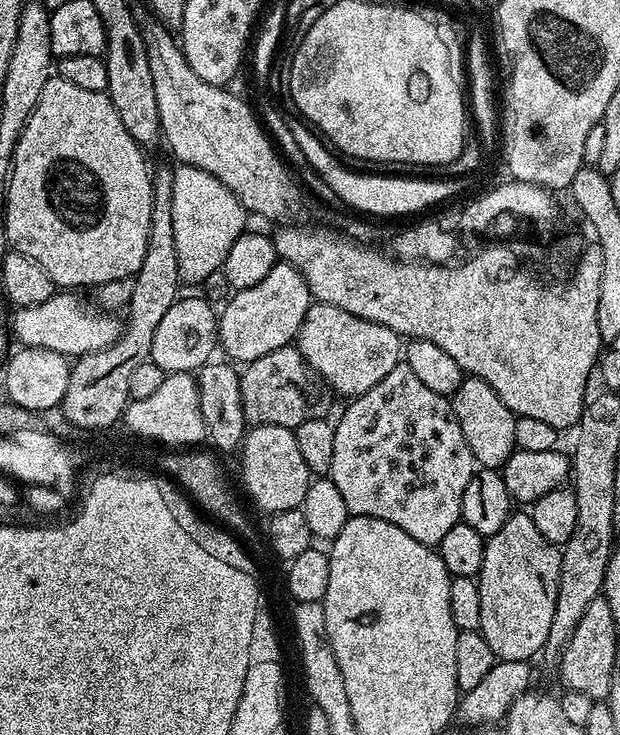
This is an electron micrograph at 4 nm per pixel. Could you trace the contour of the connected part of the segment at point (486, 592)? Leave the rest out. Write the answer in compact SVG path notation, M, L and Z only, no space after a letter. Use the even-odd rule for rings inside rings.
M524 510L513 511L508 521L484 542L482 570L478 577L482 594L480 632L490 642L497 660L531 661L541 651L554 617L558 597L561 549L550 543Z

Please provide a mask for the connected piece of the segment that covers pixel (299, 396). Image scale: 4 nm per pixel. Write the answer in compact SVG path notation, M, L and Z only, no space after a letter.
M287 344L262 354L240 372L244 419L249 425L269 424L295 430L310 418L325 418L332 408L334 393L302 358L300 349Z

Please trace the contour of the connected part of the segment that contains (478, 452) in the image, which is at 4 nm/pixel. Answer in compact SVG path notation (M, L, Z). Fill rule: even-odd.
M465 375L450 399L458 426L462 426L462 434L466 434L466 446L470 446L472 459L482 468L503 469L510 454L517 451L514 442L516 413L506 406L506 402L502 402L502 398L498 398L498 394L494 394L488 383L477 376Z

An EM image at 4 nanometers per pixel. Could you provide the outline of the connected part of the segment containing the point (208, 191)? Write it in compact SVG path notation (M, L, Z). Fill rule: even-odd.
M180 164L173 174L174 246L177 247L178 270L185 285L203 285L210 274L221 271L226 256L240 235L246 231L246 213L238 198L222 186L214 174Z

